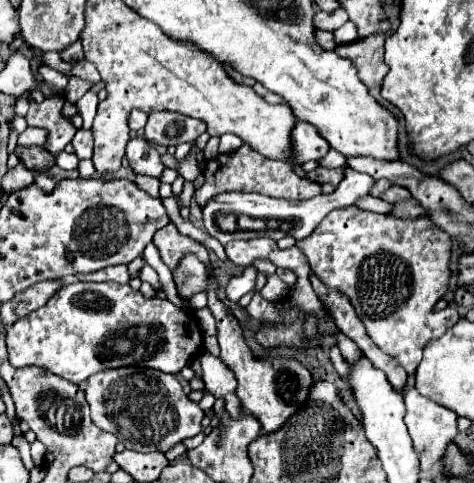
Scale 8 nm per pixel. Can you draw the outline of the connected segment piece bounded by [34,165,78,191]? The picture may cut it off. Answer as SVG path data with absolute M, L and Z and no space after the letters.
M52 165L52 169L42 169L40 173L34 173L34 185L40 187L40 189L50 191L50 189L56 187L56 183L60 179L74 179L74 177L78 177L78 171L76 169L64 171L58 165Z

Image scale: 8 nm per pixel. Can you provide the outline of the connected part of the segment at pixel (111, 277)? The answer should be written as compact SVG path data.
M112 265L108 269L100 269L96 273L86 273L86 275L76 275L76 281L116 281L116 283L128 283L130 275L126 265Z

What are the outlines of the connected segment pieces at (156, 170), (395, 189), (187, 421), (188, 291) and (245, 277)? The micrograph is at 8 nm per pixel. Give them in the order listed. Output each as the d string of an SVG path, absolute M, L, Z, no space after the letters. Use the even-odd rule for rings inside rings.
M134 137L128 141L126 159L134 173L160 177L160 173L164 169L162 161L160 161L160 153L156 151L156 147L150 147L150 143L144 137Z
M392 185L384 195L382 195L384 201L390 201L390 203L400 203L400 201L408 201L410 199L410 193L408 189L404 187L398 187L398 185Z
M120 367L100 371L88 377L86 401L92 411L92 421L118 437L118 441L132 451L168 451L174 443L186 437L194 437L202 431L202 419L206 413L184 391L176 375L160 373L156 369Z
M186 255L180 261L180 267L174 271L174 283L182 299L190 299L194 293L200 293L206 285L204 281L206 281L206 267L196 257Z
M248 267L242 271L240 277L234 277L228 287L226 287L226 295L230 301L238 301L242 295L254 291L256 285L256 267Z

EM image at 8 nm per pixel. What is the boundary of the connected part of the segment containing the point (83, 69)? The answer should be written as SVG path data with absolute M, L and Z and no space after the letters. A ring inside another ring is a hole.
M86 59L78 61L70 73L72 73L72 75L76 75L76 77L80 77L80 79L92 81L92 83L98 83L98 81L100 81L100 75L98 75L96 67L94 67L90 61L86 61Z

